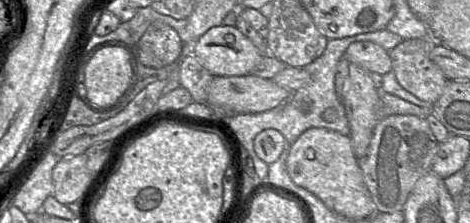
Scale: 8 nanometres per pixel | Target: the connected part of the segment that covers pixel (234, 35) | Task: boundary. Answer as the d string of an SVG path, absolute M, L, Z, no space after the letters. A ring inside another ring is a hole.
M235 26L212 27L193 45L192 54L213 77L249 75L264 56Z

